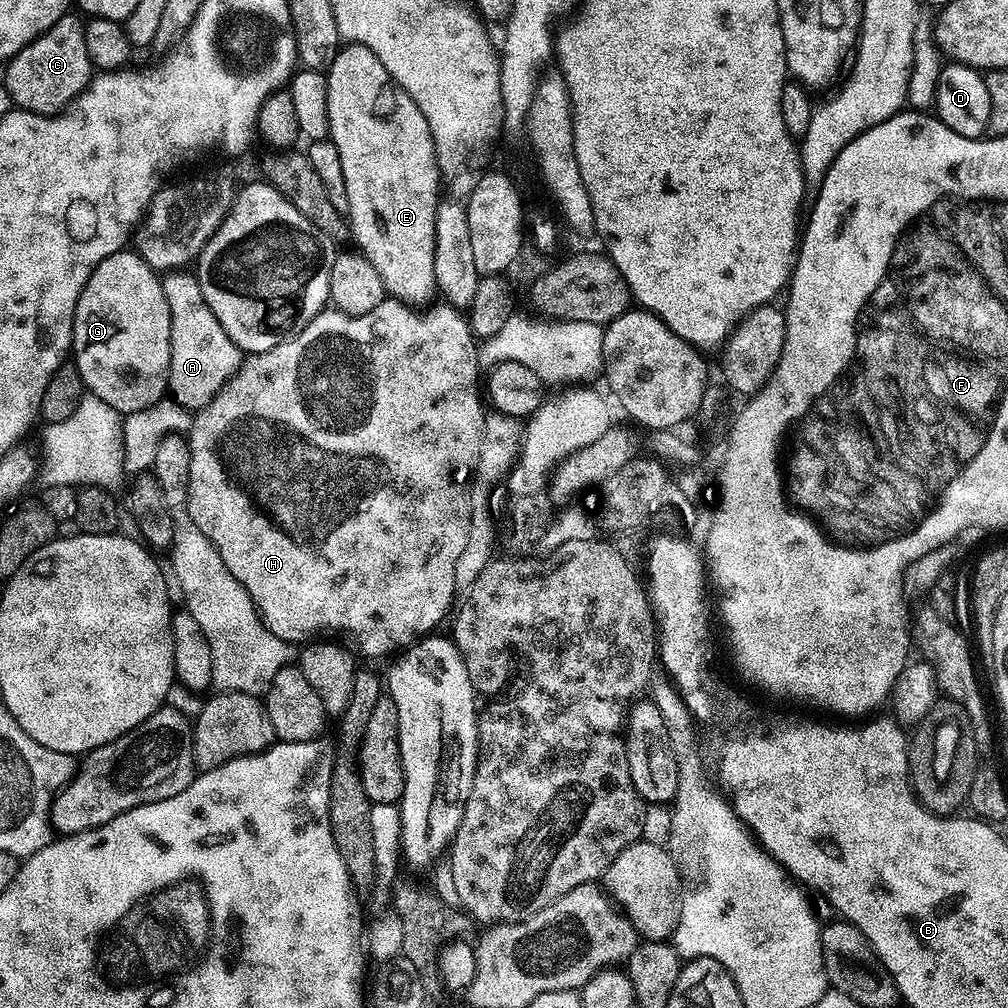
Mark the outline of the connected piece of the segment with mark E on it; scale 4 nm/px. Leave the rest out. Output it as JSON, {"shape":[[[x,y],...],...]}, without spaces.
{"shape":[[[345,43],[337,51],[326,75],[326,106],[330,126],[328,135],[338,150],[342,162],[342,178],[346,178],[346,219],[355,247],[367,258],[370,266],[378,270],[384,291],[393,300],[401,300],[409,306],[424,306],[431,296],[437,295],[434,278],[434,218],[442,196],[442,177],[436,161],[436,147],[422,110],[414,106],[414,98],[406,94],[390,78],[386,66],[378,62],[374,50],[366,50],[361,44]]]}

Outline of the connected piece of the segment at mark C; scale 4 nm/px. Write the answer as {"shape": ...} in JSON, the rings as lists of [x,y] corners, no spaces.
{"shape":[[[62,14],[50,30],[30,42],[7,61],[2,83],[13,105],[36,116],[54,116],[88,85],[94,75],[90,54],[86,54],[84,25],[79,15]]]}

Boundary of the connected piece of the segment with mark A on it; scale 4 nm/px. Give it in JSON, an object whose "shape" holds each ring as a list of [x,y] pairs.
{"shape":[[[168,270],[163,273],[160,285],[170,306],[170,366],[168,392],[184,408],[199,410],[222,390],[224,383],[240,369],[240,347],[222,330],[222,322],[214,318],[214,310],[202,294],[198,278],[188,270]]]}

